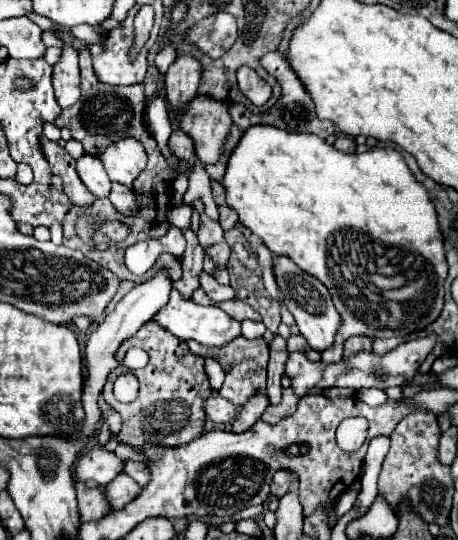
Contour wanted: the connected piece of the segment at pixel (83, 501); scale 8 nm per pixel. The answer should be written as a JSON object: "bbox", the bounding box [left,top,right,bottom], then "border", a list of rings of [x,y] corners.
{"bbox":[76,483,112,521],"border":[[[76,483],[76,493],[78,493],[78,509],[82,521],[96,521],[112,511],[110,505],[106,505],[106,497],[102,497],[100,487],[90,489],[84,483]]]}

